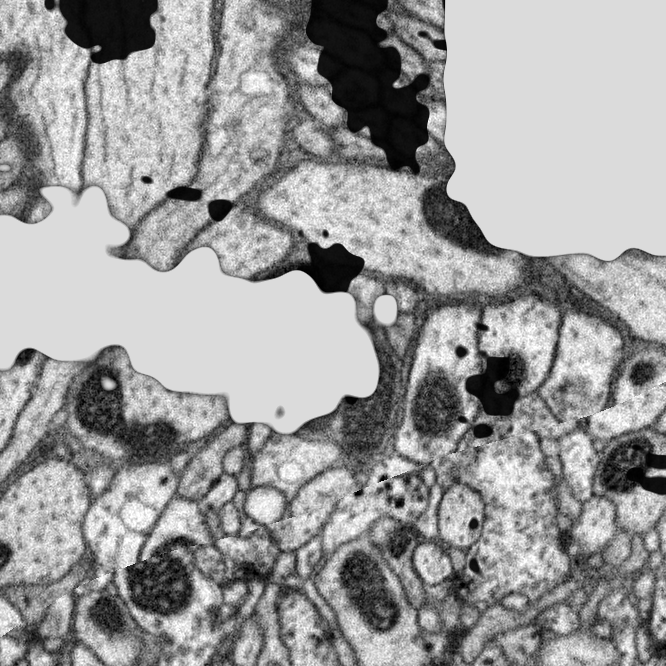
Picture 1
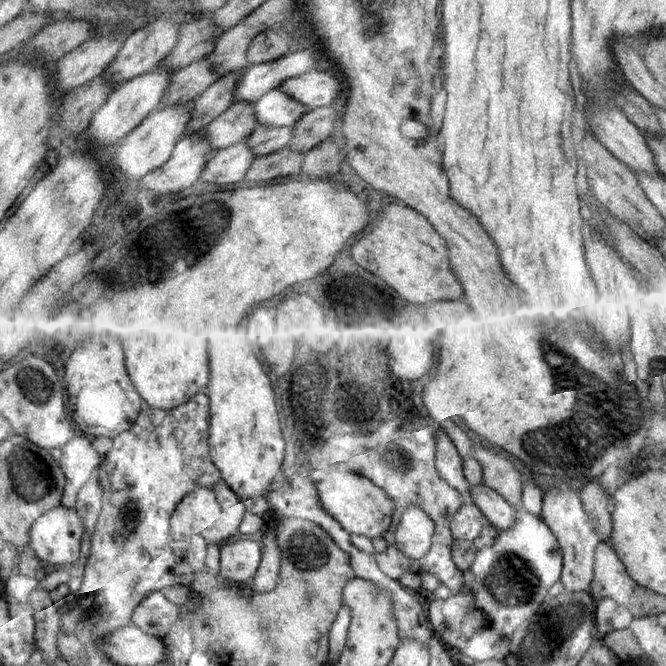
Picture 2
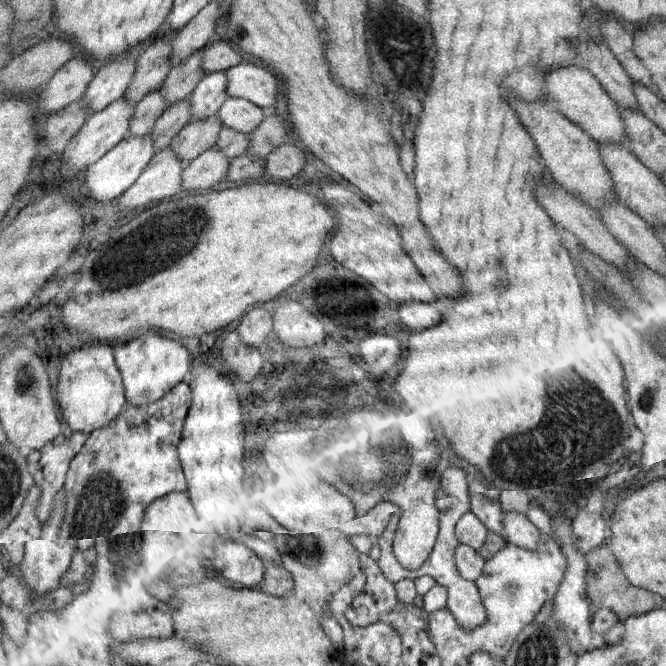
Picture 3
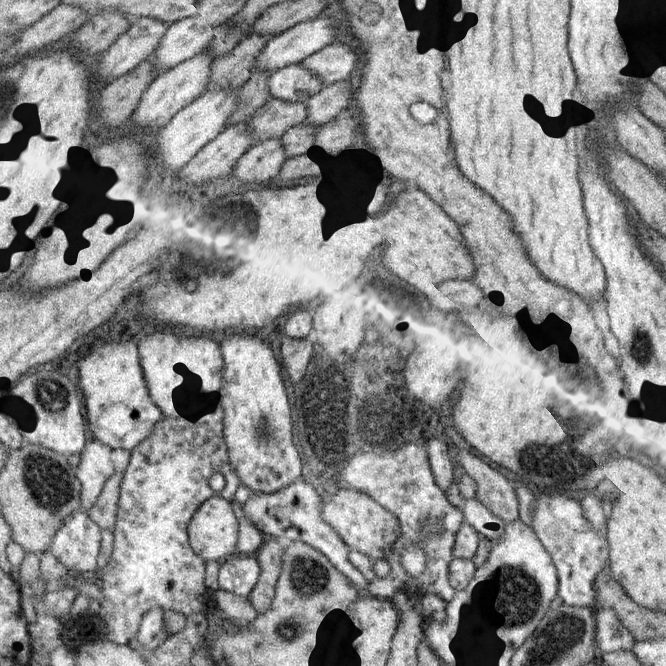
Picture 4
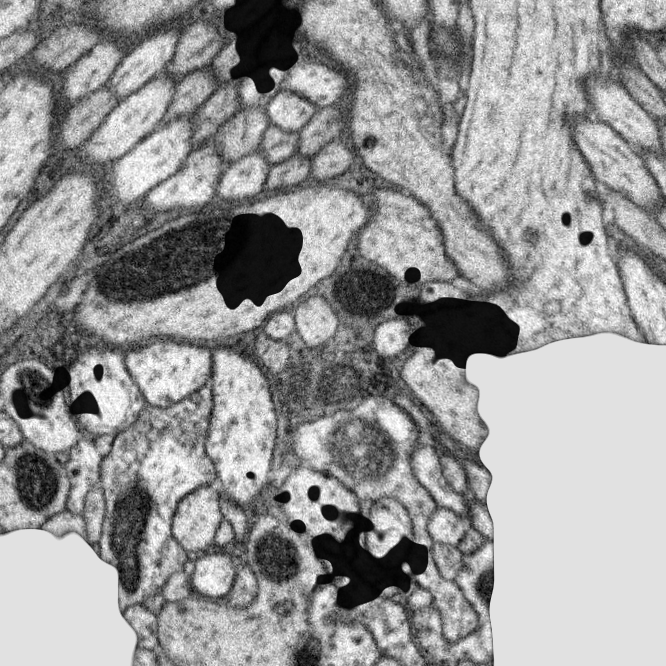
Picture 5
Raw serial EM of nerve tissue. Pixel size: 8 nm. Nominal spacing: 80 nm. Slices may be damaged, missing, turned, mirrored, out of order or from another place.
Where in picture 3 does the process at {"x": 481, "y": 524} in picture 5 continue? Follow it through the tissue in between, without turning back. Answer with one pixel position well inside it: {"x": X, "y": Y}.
{"x": 520, "y": 531}

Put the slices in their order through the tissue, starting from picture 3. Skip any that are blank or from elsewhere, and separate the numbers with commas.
3, 5, 2, 4, 1

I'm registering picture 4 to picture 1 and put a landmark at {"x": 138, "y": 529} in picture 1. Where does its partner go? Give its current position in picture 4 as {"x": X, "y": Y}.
{"x": 557, "y": 551}

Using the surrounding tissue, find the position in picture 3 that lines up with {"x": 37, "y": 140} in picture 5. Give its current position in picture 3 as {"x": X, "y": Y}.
{"x": 32, "y": 138}

